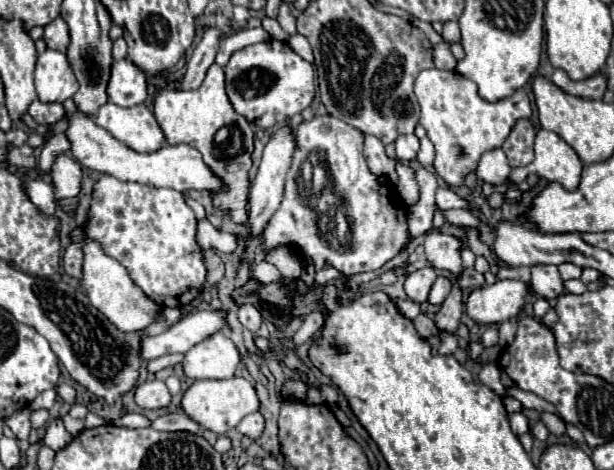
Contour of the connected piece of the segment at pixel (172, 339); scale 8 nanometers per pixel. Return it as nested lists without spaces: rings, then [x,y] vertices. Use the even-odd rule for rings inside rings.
[[[197,311],[191,315],[185,315],[175,325],[171,325],[167,331],[159,335],[145,337],[141,341],[141,359],[151,361],[167,353],[185,353],[197,341],[203,341],[211,333],[221,331],[225,325],[225,313],[223,311]]]

